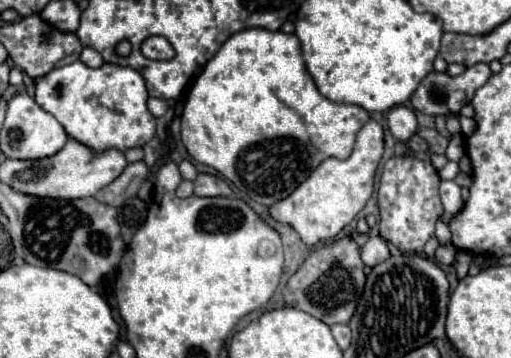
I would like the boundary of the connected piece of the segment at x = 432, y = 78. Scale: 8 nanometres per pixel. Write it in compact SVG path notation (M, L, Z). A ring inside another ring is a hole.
M477 63L467 67L465 73L457 77L449 77L447 73L431 71L417 87L411 97L411 103L417 111L427 115L447 115L459 113L463 105L467 105L475 91L487 83L491 77L491 69L487 63Z

